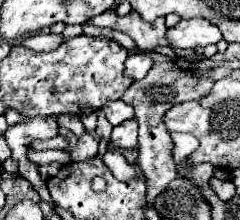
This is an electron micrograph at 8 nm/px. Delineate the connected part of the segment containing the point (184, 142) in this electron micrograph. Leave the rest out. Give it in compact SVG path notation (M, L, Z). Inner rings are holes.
M172 132L171 138L174 142L173 158L178 165L178 171L180 174L187 175L188 168L181 166L181 156L188 156L190 152L195 151L195 148L199 146L199 142L196 137L183 133Z

